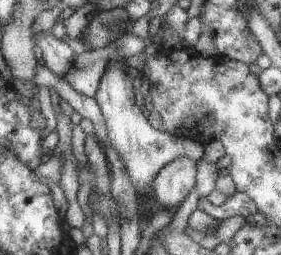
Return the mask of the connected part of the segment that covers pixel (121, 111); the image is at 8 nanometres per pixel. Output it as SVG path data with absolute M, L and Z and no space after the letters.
M116 56L112 61L107 61L94 98L105 119L109 144L119 153L125 174L140 196L150 189L147 188L150 187L148 184L153 181L156 172L174 157L186 156L197 162L204 149L203 144L196 140L155 130L146 122L146 117L142 114L144 109L136 106L134 102L133 78L126 72L128 66L124 64L123 59L126 58Z

